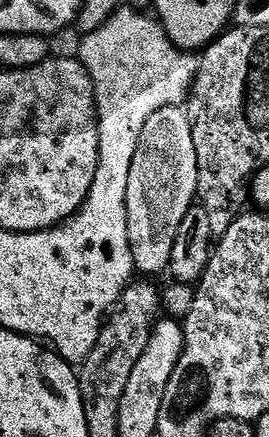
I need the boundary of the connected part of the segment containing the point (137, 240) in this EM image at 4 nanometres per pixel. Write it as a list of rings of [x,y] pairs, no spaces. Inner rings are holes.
[[[164,105],[143,123],[143,135],[139,135],[139,147],[135,147],[135,159],[131,159],[131,175],[127,175],[127,235],[133,264],[140,272],[141,269],[145,272],[142,274],[164,274],[168,270],[179,223],[183,223],[183,215],[187,215],[197,200],[197,156],[188,112],[181,105]]]

